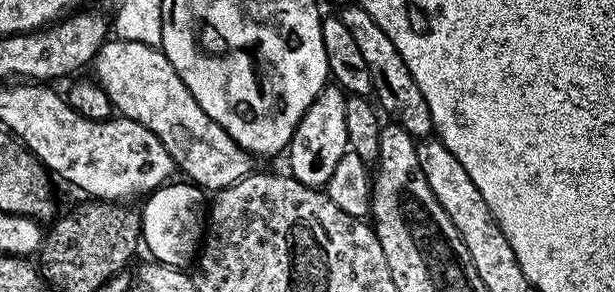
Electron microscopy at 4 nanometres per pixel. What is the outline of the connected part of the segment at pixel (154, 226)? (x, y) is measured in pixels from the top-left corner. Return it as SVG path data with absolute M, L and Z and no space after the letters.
M191 182L176 183L164 184L143 201L145 204L140 212L140 230L143 247L148 247L148 252L152 255L149 257L155 263L183 269L188 266L184 264L191 265L197 259L198 249L204 239L206 192L205 189Z

